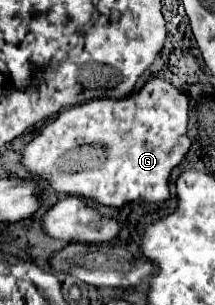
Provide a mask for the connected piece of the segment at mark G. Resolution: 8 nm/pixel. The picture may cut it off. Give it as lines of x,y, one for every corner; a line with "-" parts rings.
153,78
149,80
139,92
133,92
131,96
123,98
123,100
89,100
89,102
83,102
83,104
77,104
65,112
59,114
59,118
55,118
53,122
49,122
47,126
41,128
39,134
33,136
31,142
25,144
25,148
21,150
21,156
19,156
19,164
33,174
33,178
43,184
43,186
49,186
53,192
61,192
61,194
71,194
71,196
79,196
87,202
93,202
93,204
99,204
99,206
123,206
125,202
163,202
169,198
169,186
167,186
167,180
169,180
169,174
171,170
183,160
183,156
187,154
187,150
191,148
191,138
187,136
187,112
189,112
189,100
187,96
175,88
173,84
165,82
165,80
159,80
159,78

